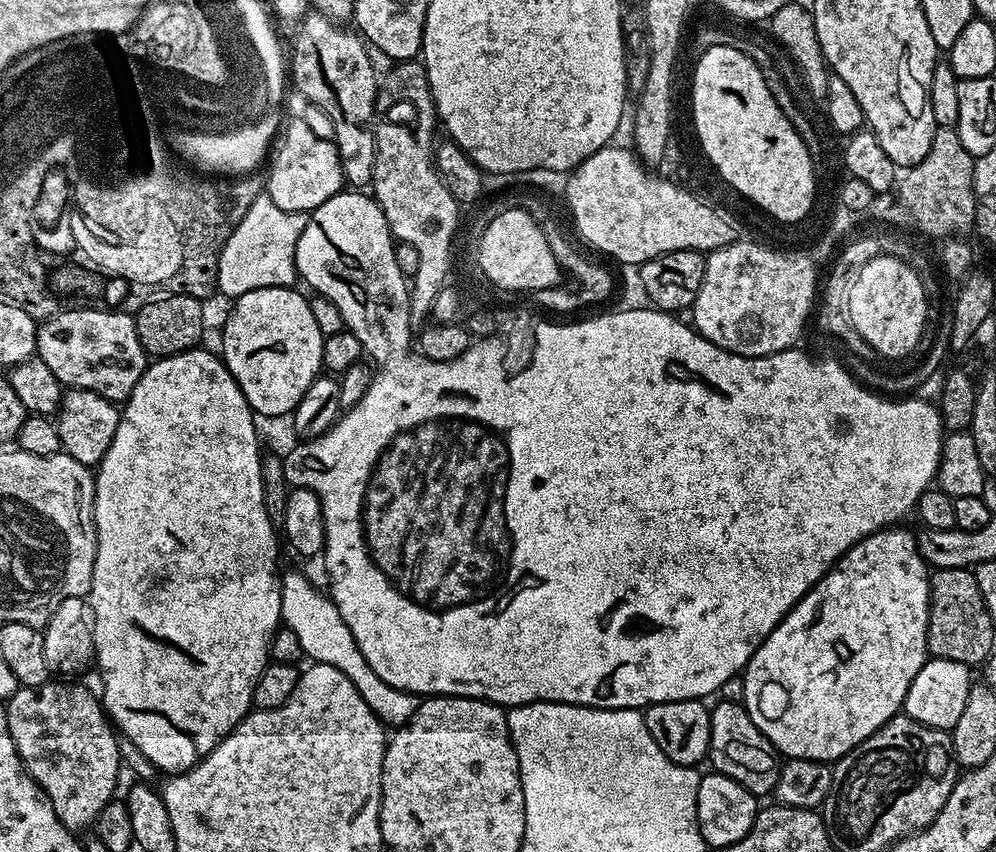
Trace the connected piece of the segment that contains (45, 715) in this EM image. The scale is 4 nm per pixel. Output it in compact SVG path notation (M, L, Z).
M52 678L52 679L49 679L48 683L40 684L36 688L26 688L26 687L20 686L17 689L17 691L14 693L14 695L9 697L6 700L6 722L8 723L8 729L10 730L10 738L14 738L14 746L18 750L18 754L20 755L20 761L22 763L24 763L25 772L27 772L28 775L32 777L33 782L35 782L39 786L40 791L44 792L46 794L46 798L54 806L54 814L58 814L58 818L61 820L61 822L63 822L67 826L67 828L71 828L73 830L79 830L79 828L86 827L87 824L88 824L88 827L95 825L96 819L98 818L98 814L117 795L116 779L119 778L120 772L122 773L122 765L121 765L120 756L119 756L118 742L116 741L117 733L114 731L113 725L110 723L110 721L104 711L103 703L101 703L101 701L98 699L97 693L95 696L95 694L92 693L91 690L88 689L87 686L84 684L66 684L66 683L70 683L70 682L65 682L63 679L60 679L60 678Z

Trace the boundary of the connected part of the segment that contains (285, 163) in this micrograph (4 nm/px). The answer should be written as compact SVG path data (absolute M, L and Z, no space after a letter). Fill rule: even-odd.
M297 118L290 120L283 129L284 141L281 142L280 149L278 144L267 165L266 194L274 202L274 206L279 206L282 210L310 214L315 208L322 206L322 202L334 198L334 194L338 194L345 187L340 152L333 141L316 135L308 122Z

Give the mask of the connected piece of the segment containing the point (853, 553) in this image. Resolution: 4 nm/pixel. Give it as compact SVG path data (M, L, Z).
M904 526L881 528L870 534L865 540L860 540L842 559L824 573L822 579L805 594L795 606L778 622L775 630L758 646L758 650L748 660L748 666L742 675L744 678L743 706L750 714L754 726L766 734L766 738L776 747L777 753L797 760L823 760L835 762L841 756L857 748L870 734L874 734L884 723L897 715L904 707L904 699L910 690L910 682L914 682L914 674L922 670L928 654L928 586L930 583L930 568L919 554L916 536L908 533Z

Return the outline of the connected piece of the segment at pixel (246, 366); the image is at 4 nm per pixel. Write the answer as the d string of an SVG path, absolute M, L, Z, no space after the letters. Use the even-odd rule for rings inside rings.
M295 287L250 290L250 294L235 297L232 313L224 324L224 352L222 359L230 374L238 382L246 402L258 415L278 415L293 412L302 402L302 394L310 390L310 382L322 372L324 335L310 314L309 297L295 292Z

